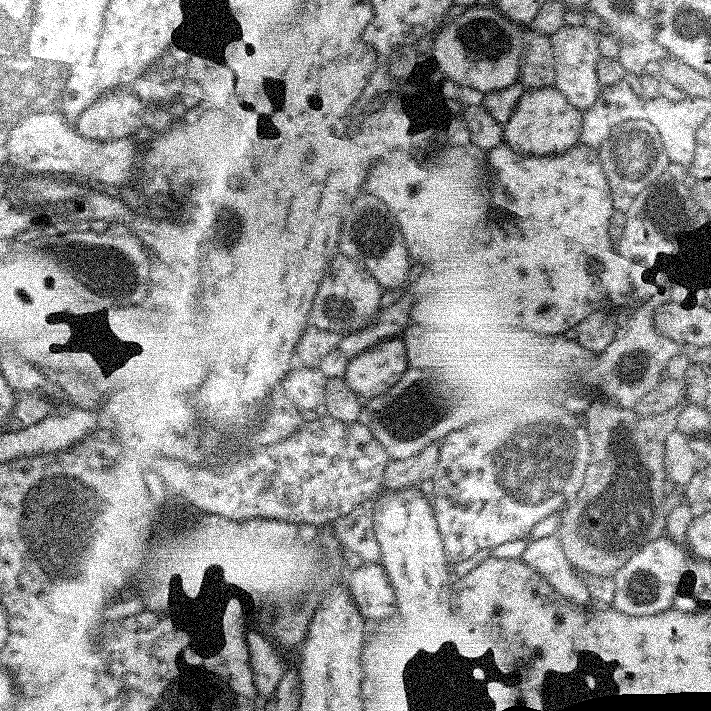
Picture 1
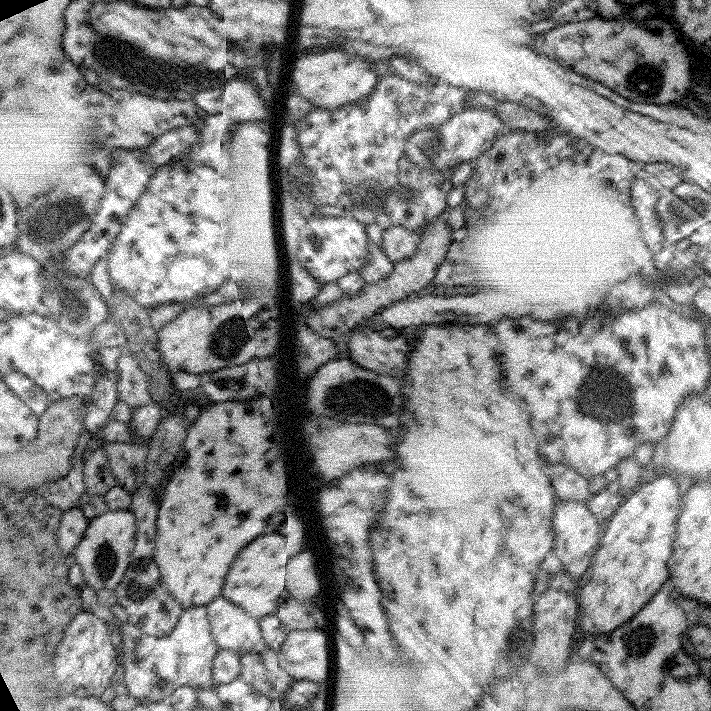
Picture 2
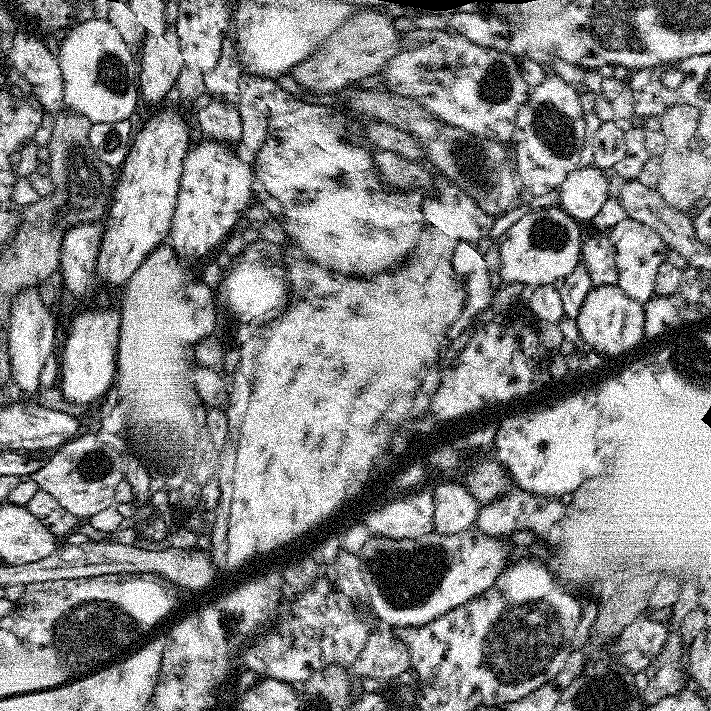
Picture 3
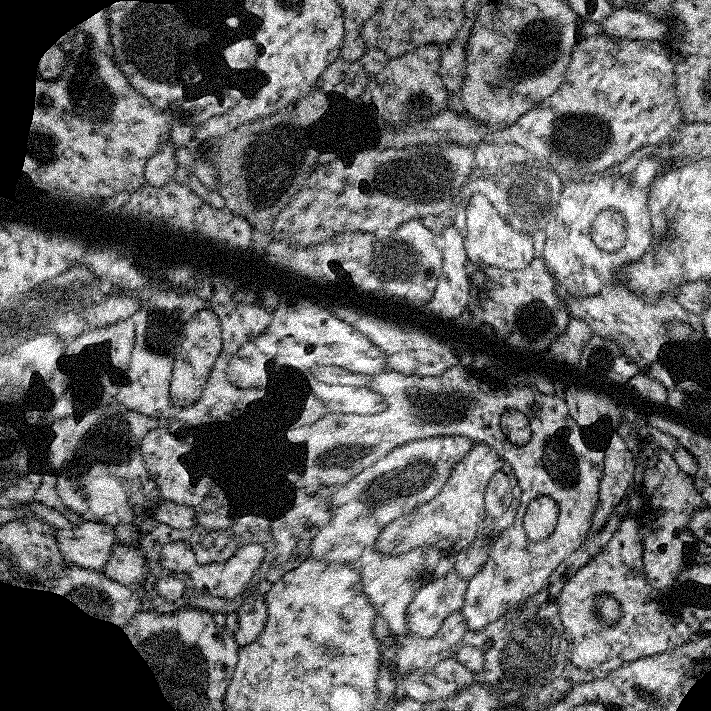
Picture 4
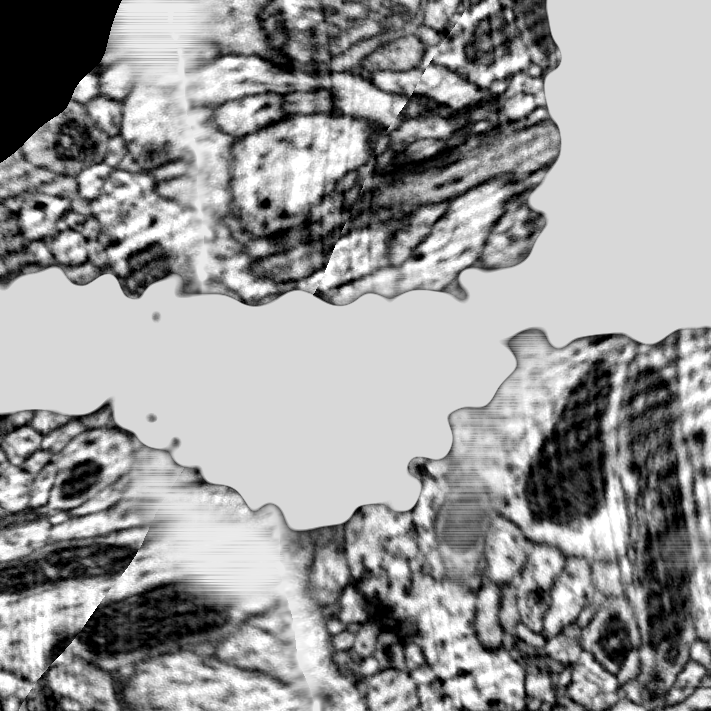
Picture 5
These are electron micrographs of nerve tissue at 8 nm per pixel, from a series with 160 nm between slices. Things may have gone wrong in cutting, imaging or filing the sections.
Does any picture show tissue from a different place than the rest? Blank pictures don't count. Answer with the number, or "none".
4

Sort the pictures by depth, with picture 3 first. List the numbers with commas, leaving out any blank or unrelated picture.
3, 1, 2, 5

